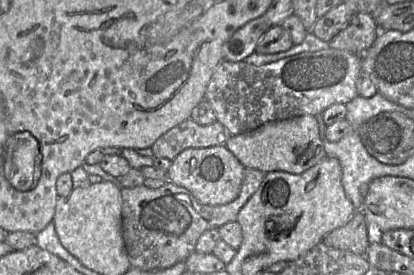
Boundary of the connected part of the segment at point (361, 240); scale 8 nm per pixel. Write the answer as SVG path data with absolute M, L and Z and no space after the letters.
M356 211L345 225L327 234L322 243L335 249L365 255L370 244L365 215L361 211Z

